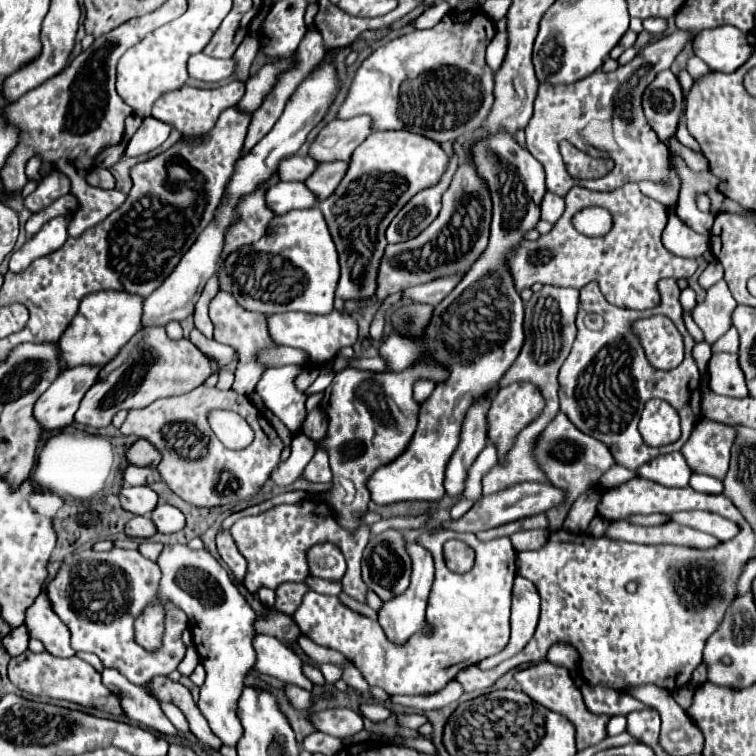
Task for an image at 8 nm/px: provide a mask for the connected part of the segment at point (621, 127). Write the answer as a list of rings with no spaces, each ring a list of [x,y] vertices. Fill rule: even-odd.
[[[678,29],[672,35],[646,45],[626,65],[620,65],[612,73],[596,71],[590,77],[576,81],[574,85],[540,85],[534,101],[534,115],[528,123],[528,151],[544,165],[546,187],[552,193],[564,197],[572,187],[572,177],[558,151],[558,143],[568,139],[580,151],[594,157],[612,157],[614,169],[600,179],[582,179],[580,185],[594,191],[612,191],[628,181],[664,181],[668,177],[666,157],[668,147],[658,139],[642,113],[642,93],[646,85],[664,69],[670,69],[674,57],[684,49],[688,41],[694,41],[696,33],[690,29]]]

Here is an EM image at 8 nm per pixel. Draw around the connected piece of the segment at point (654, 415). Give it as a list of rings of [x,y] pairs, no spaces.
[[[648,401],[640,419],[640,435],[650,447],[676,441],[680,437],[678,413],[666,401]]]

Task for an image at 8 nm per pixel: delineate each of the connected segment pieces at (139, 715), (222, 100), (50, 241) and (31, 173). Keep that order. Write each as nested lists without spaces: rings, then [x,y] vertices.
[[[105,668],[101,673],[102,682],[110,691],[118,691],[118,695],[122,697],[122,707],[126,717],[146,725],[148,729],[154,729],[162,735],[170,735],[176,737],[178,729],[168,721],[168,717],[162,713],[160,703],[150,697],[148,693],[144,693],[142,687],[132,685],[126,677],[122,677],[122,673],[118,673],[118,669]]]
[[[232,81],[232,83],[226,83],[222,87],[214,87],[214,89],[196,89],[196,87],[180,87],[176,91],[170,91],[170,93],[164,93],[152,107],[152,115],[164,123],[170,123],[172,127],[176,127],[182,135],[198,135],[198,133],[206,133],[210,131],[210,127],[216,125],[216,119],[218,115],[236,105],[244,95],[244,83],[238,83],[238,81]]]
[[[54,217],[48,223],[44,223],[42,229],[22,245],[22,249],[18,249],[10,255],[10,271],[20,273],[34,259],[44,257],[44,255],[56,251],[58,247],[62,247],[68,237],[68,233],[66,233],[68,221],[70,221],[68,217]]]
[[[33,157],[28,161],[26,165],[26,175],[29,177],[29,179],[35,180],[40,182],[42,180],[42,177],[39,175],[40,165],[42,161],[40,157]]]

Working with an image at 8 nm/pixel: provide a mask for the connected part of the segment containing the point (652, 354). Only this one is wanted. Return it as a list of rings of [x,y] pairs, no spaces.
[[[664,315],[636,321],[648,361],[660,370],[676,368],[684,359],[683,338],[673,322]]]

